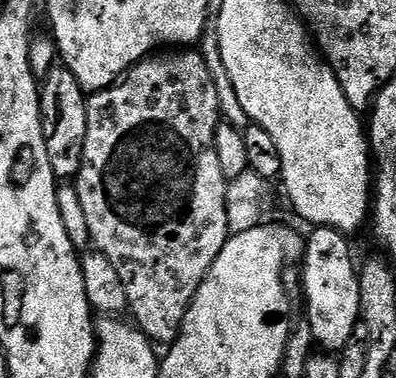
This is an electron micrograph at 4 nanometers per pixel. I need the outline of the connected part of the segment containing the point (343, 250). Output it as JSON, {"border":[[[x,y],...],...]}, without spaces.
{"border":[[[316,227],[311,230],[312,234],[307,234],[306,244],[304,246],[304,255],[302,258],[302,266],[304,265],[304,301],[308,304],[308,318],[306,318],[306,324],[308,330],[312,333],[313,342],[321,350],[327,351],[329,354],[339,354],[341,349],[347,347],[349,343],[356,336],[356,327],[360,324],[360,274],[358,272],[357,262],[352,262],[352,249],[348,246],[349,238],[343,233],[339,233],[336,229],[326,229],[323,227]]]}

